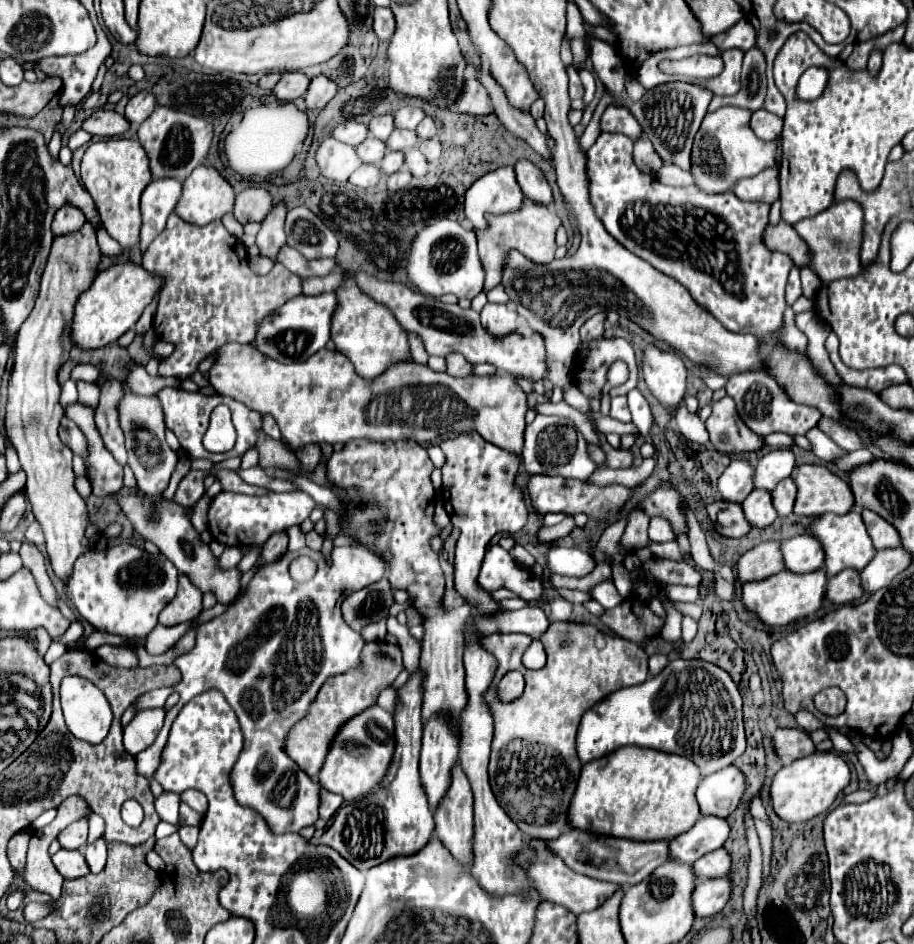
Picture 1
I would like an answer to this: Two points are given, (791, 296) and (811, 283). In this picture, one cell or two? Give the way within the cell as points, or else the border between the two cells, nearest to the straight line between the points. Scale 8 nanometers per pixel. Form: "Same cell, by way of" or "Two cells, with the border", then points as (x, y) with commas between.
Two cells, with the border (801, 268), (800, 270), (801, 281), (803, 285), (803, 295)

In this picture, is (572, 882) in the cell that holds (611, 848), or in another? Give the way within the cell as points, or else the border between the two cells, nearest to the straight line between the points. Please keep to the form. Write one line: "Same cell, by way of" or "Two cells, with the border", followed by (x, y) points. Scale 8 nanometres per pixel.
Two cells, with the border (546, 842), (547, 849), (553, 855), (559, 856), (569, 869), (579, 873)

